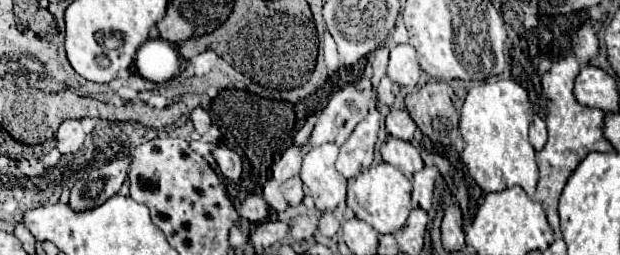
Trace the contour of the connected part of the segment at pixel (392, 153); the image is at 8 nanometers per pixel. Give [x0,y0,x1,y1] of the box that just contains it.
[382,136,424,178]

